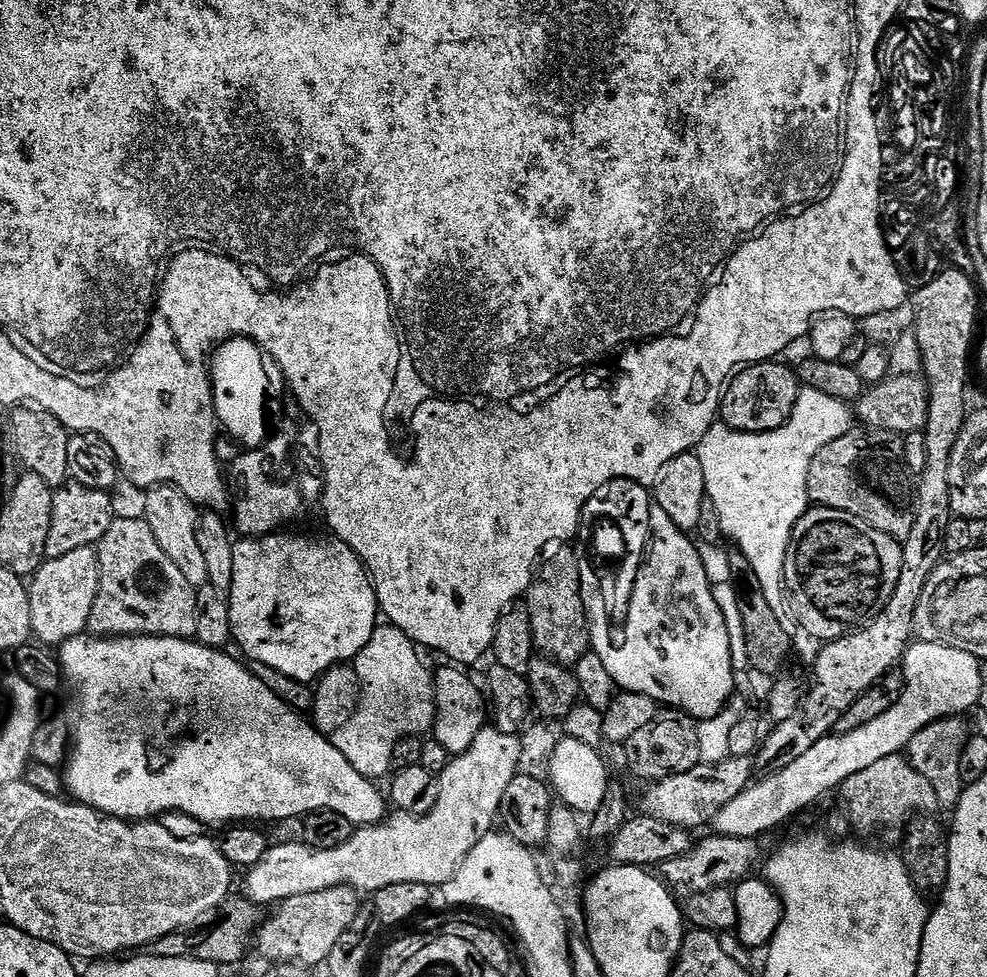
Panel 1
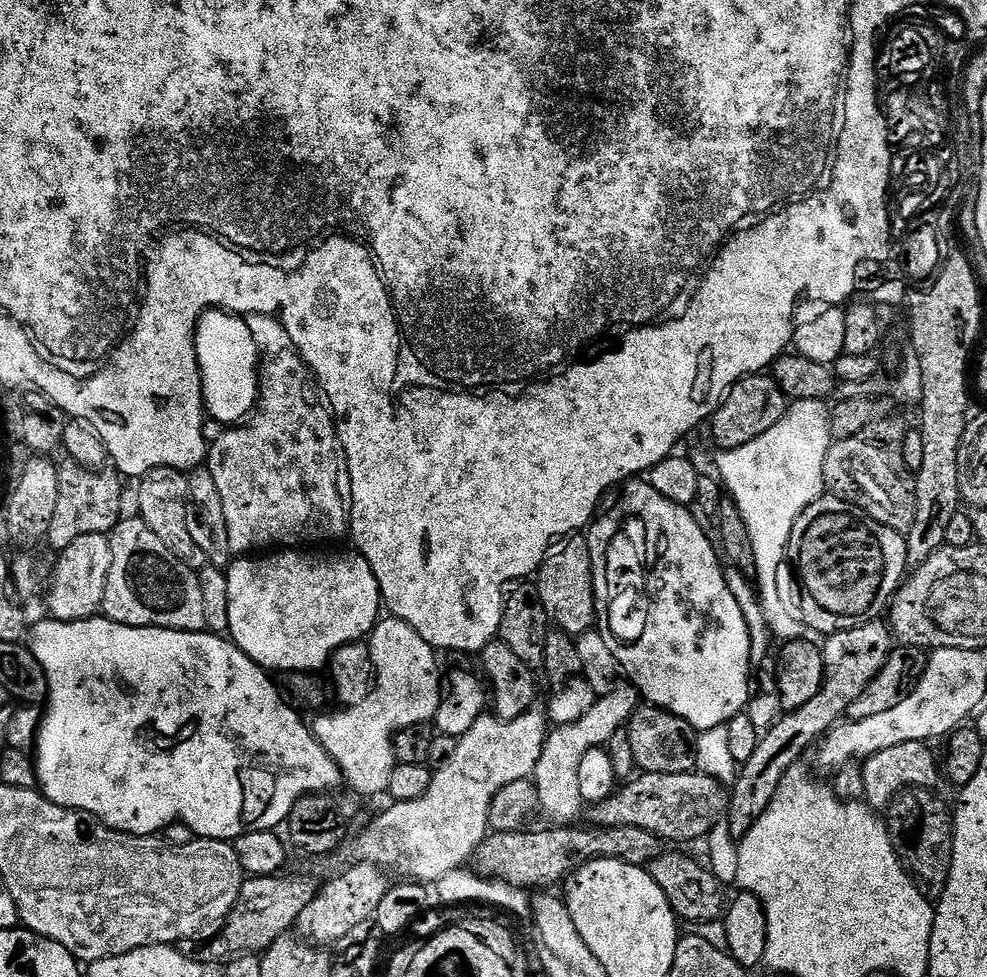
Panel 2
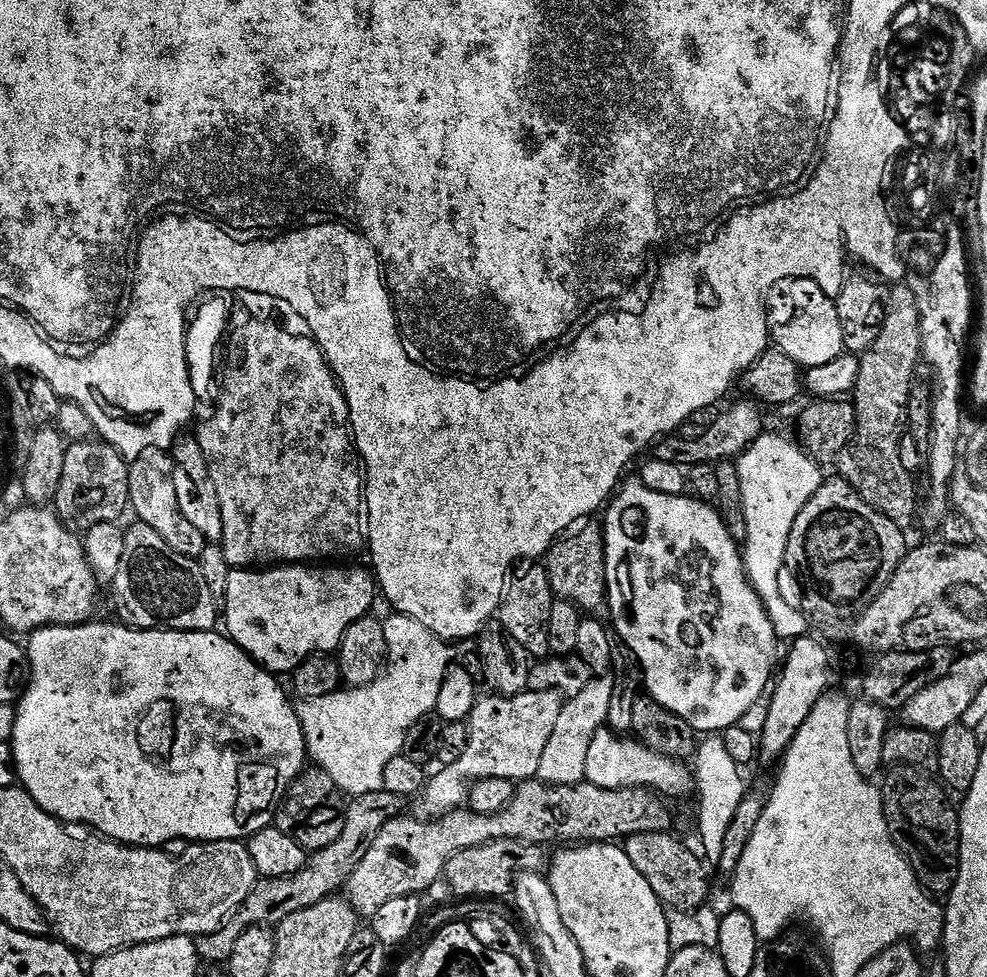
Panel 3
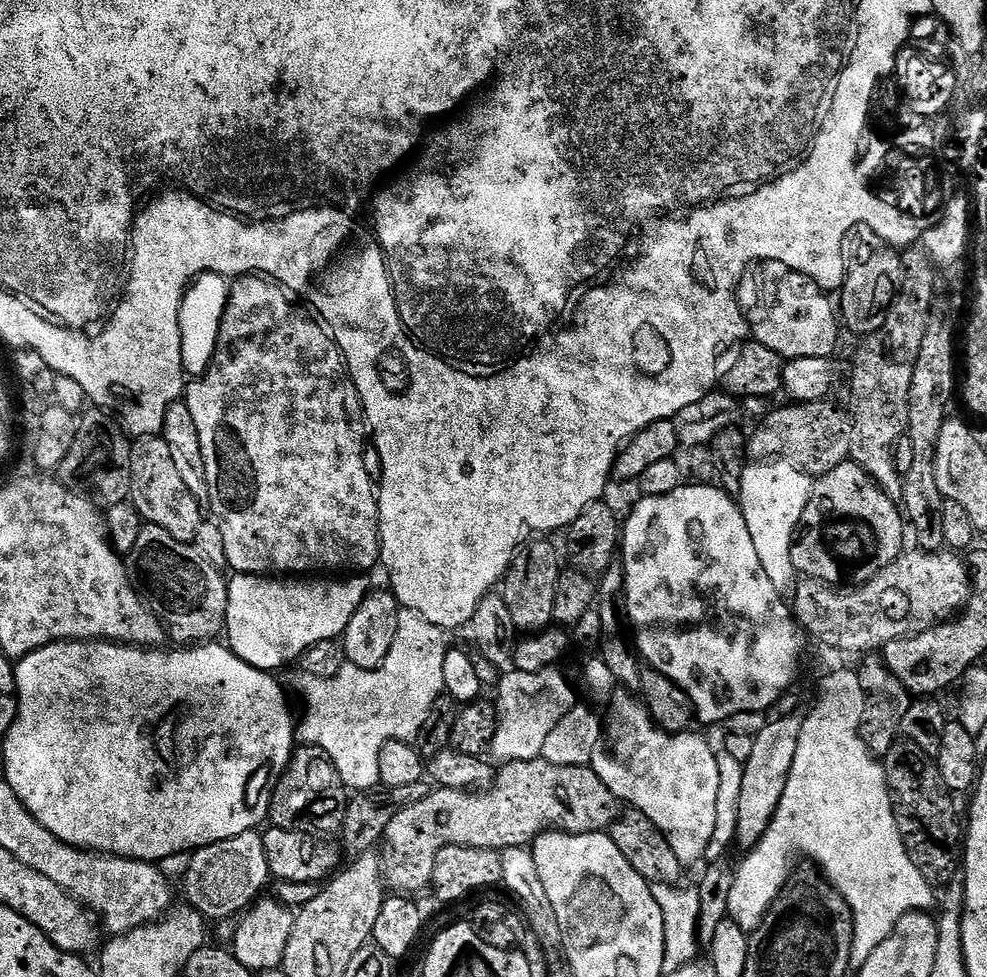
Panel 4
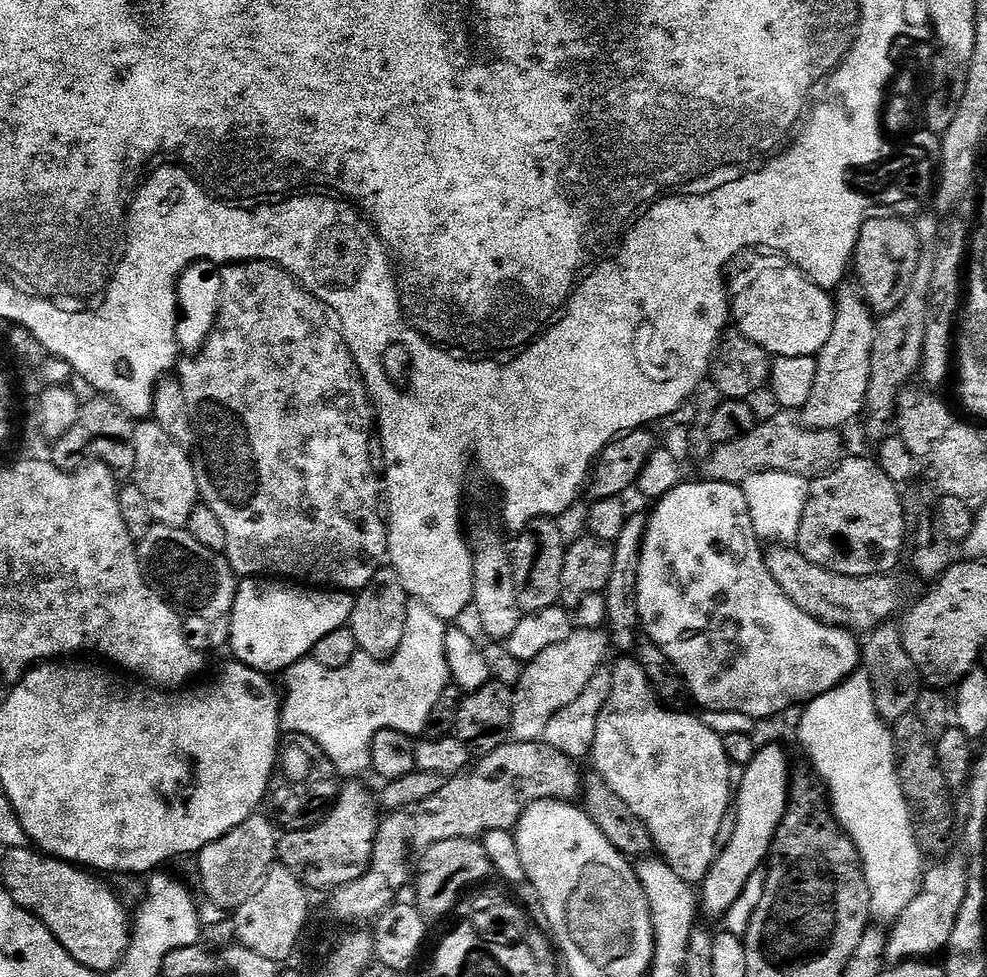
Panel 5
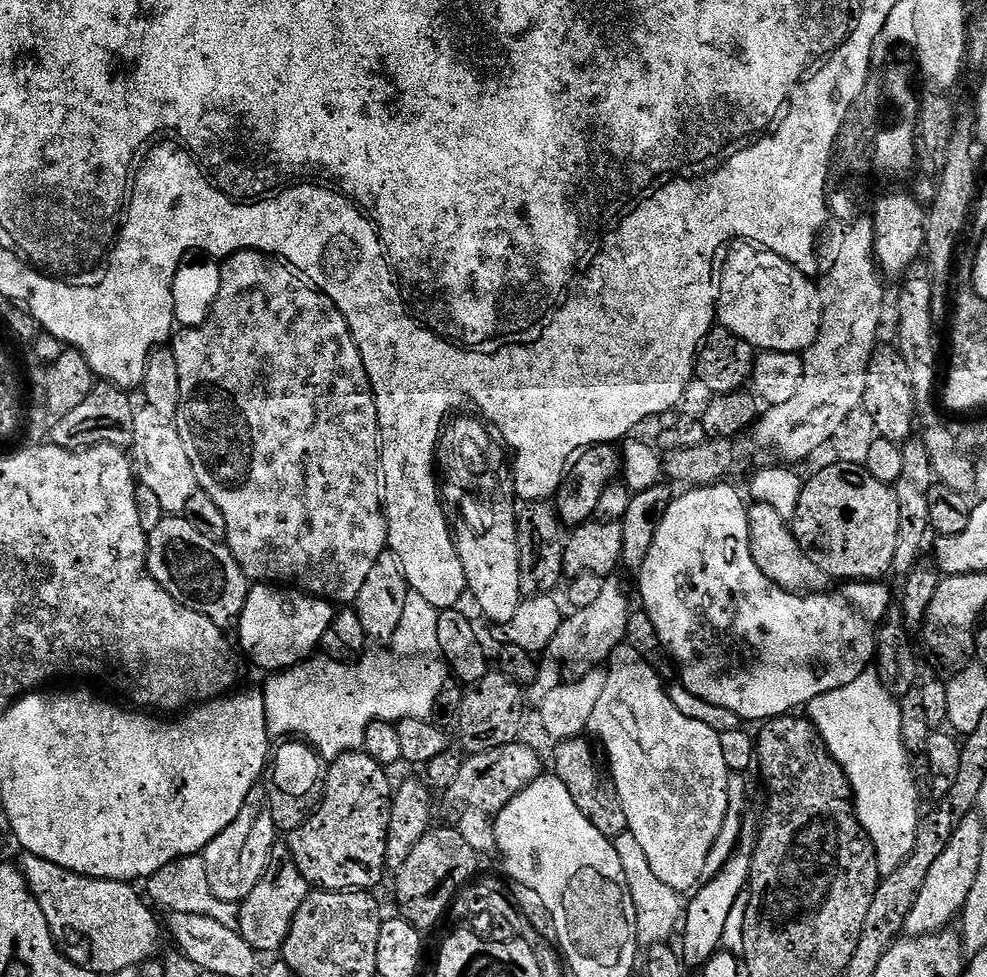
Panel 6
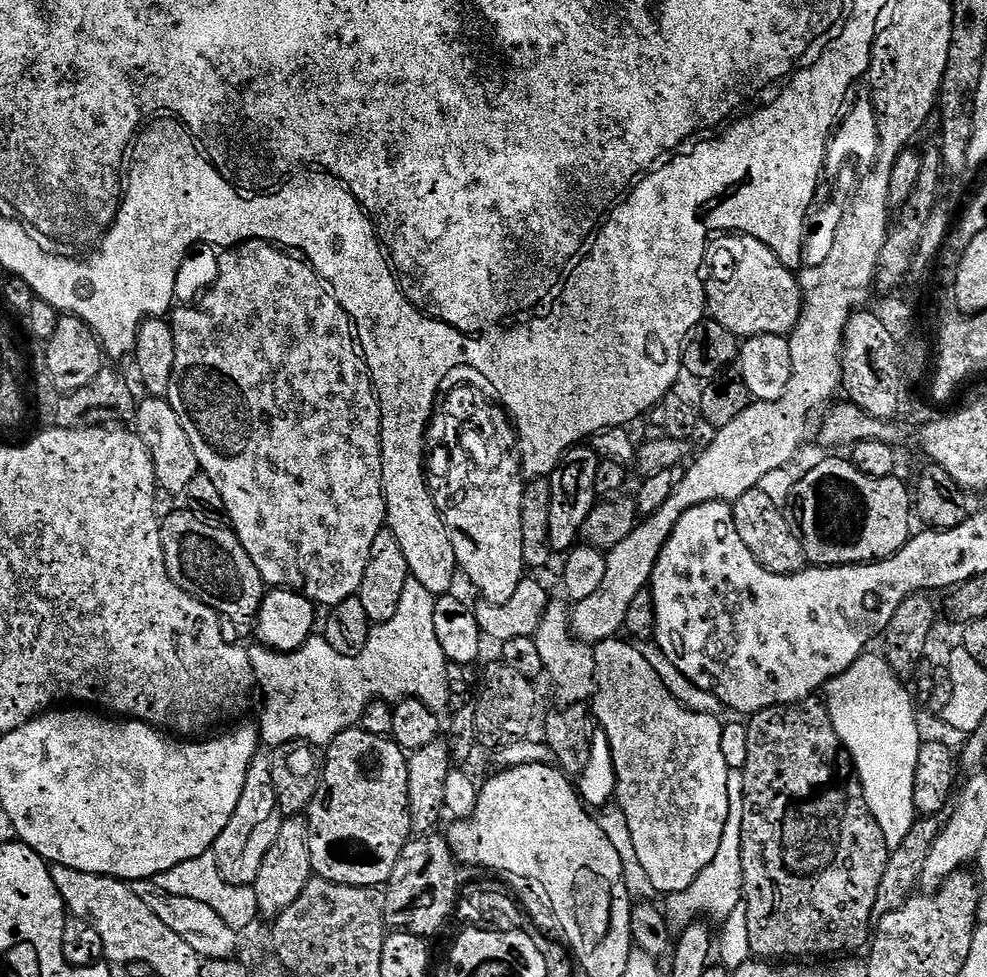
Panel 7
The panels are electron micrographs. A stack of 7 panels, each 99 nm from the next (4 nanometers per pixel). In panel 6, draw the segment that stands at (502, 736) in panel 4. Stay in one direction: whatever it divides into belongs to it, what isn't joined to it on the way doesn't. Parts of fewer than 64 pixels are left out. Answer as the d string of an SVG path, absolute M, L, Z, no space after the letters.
M616 578L605 579L602 594L592 605L577 608L564 619L558 634L554 634L550 646L546 649L546 656L549 656L556 664L603 665L609 654L619 644L625 643L628 635L629 615L628 596L624 593L623 586L616 581Z

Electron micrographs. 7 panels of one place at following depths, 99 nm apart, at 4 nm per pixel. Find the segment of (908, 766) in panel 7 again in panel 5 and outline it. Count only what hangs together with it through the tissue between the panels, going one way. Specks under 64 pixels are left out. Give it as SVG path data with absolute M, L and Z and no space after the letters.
M858 670L834 686L834 690L808 701L801 712L804 713L800 716L800 744L804 747L809 762L816 767L815 775L826 789L832 815L858 850L864 881L868 887L871 915L875 919L877 916L880 920L895 922L902 910L906 910L906 906L910 906L910 902L914 902L920 893L926 863L924 864L924 856L920 853L921 841L914 827L912 813L908 811L900 776L896 773L894 732L875 708L875 690L872 689L871 678L866 671Z

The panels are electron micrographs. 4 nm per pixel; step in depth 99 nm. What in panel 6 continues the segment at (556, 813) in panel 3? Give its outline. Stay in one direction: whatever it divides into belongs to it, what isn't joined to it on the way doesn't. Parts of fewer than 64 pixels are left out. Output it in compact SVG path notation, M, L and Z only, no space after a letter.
M515 742L469 755L462 770L458 770L454 786L447 789L446 796L457 800L464 808L477 808L489 814L501 812L518 793L542 775L539 754L522 743Z

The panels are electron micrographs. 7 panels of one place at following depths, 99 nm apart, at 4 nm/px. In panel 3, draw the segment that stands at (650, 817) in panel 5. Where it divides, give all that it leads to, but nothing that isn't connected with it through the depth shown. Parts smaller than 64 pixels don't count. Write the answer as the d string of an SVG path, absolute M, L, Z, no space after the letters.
M608 726L600 728L598 734L594 734L594 742L590 742L584 778L587 783L603 788L651 788L665 798L694 792L694 772L685 761L658 754L639 740L625 738Z

